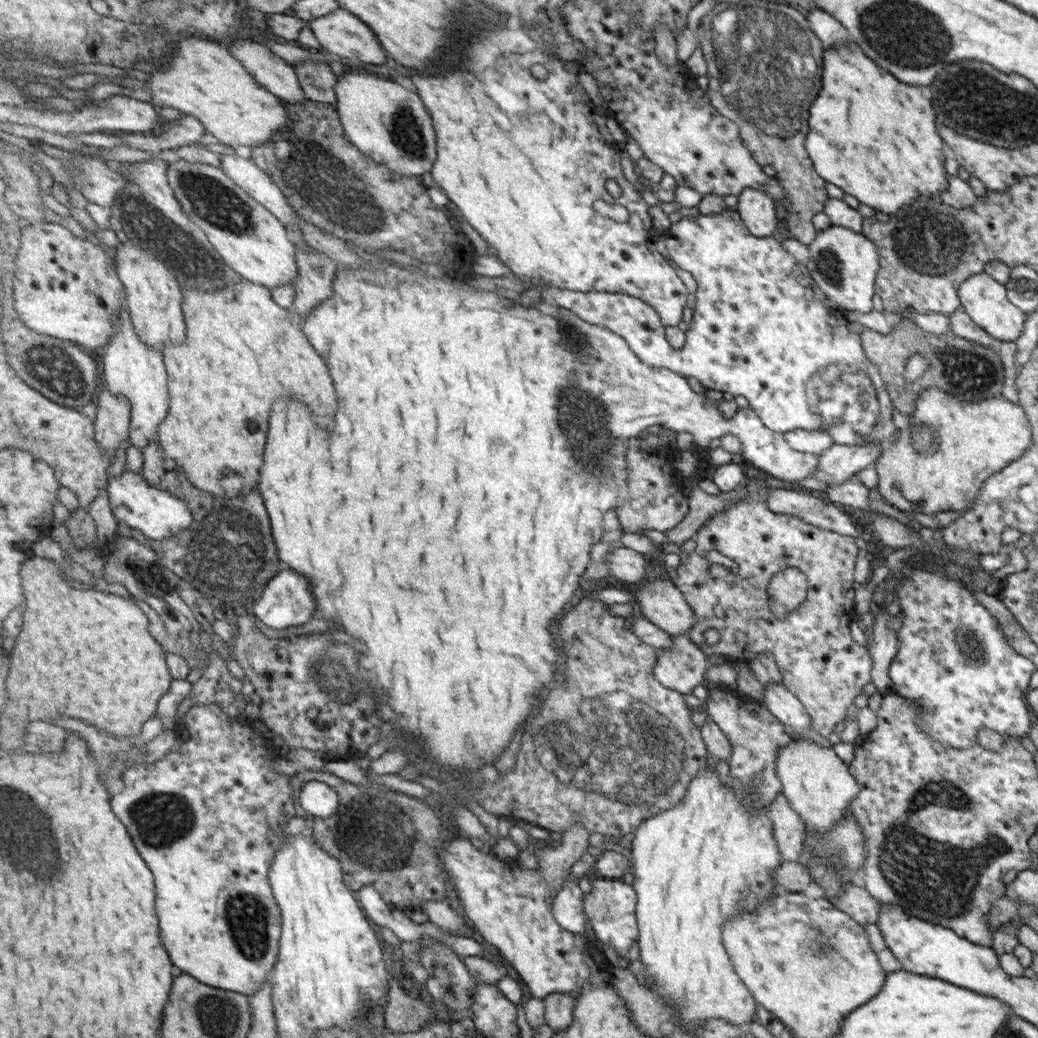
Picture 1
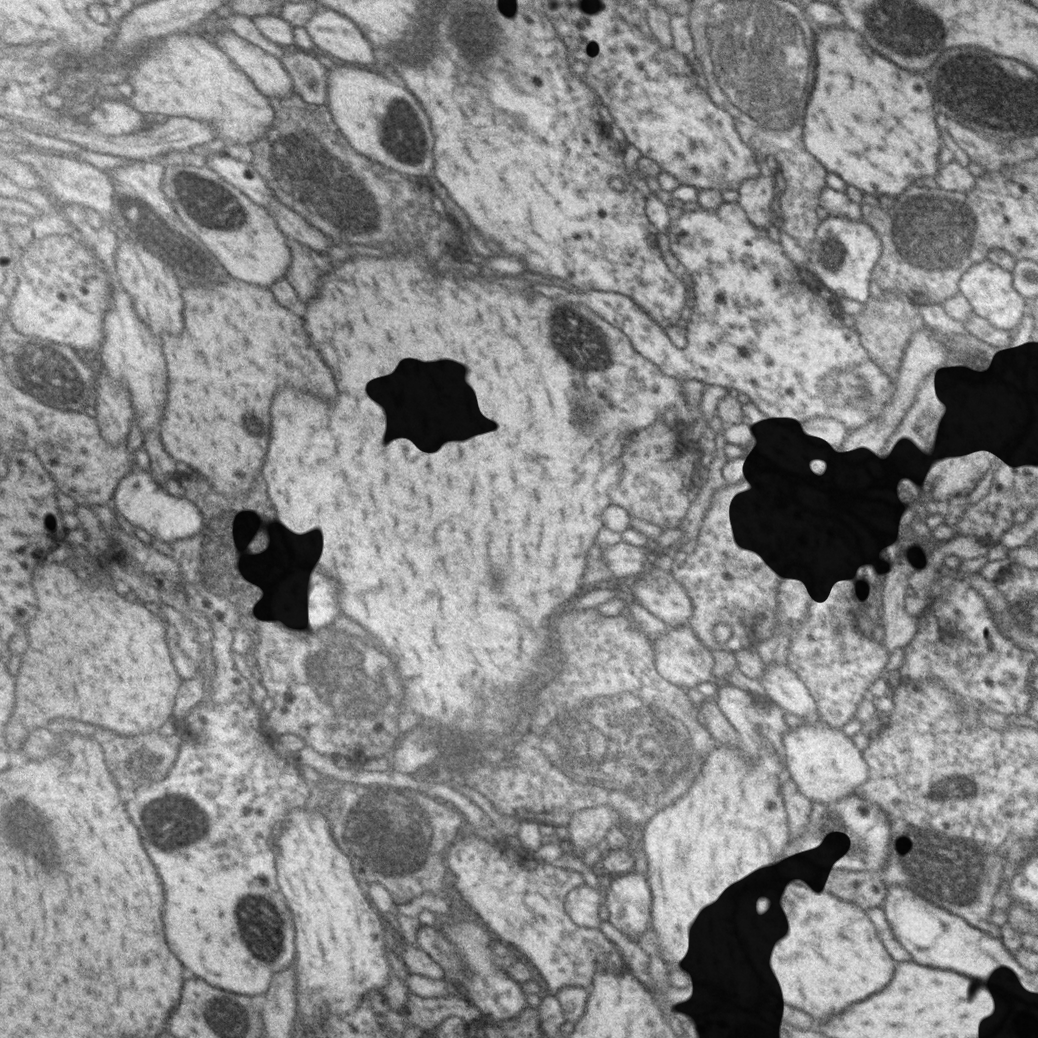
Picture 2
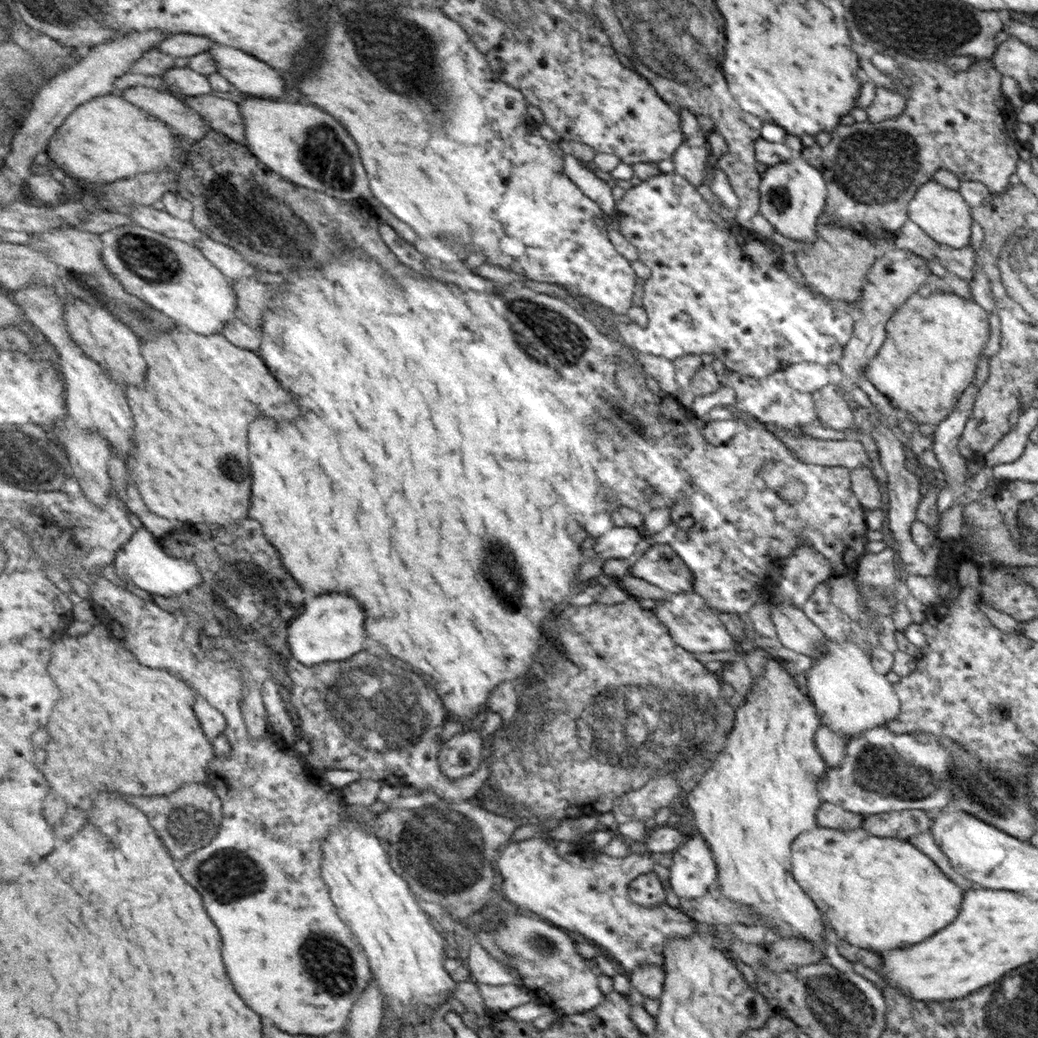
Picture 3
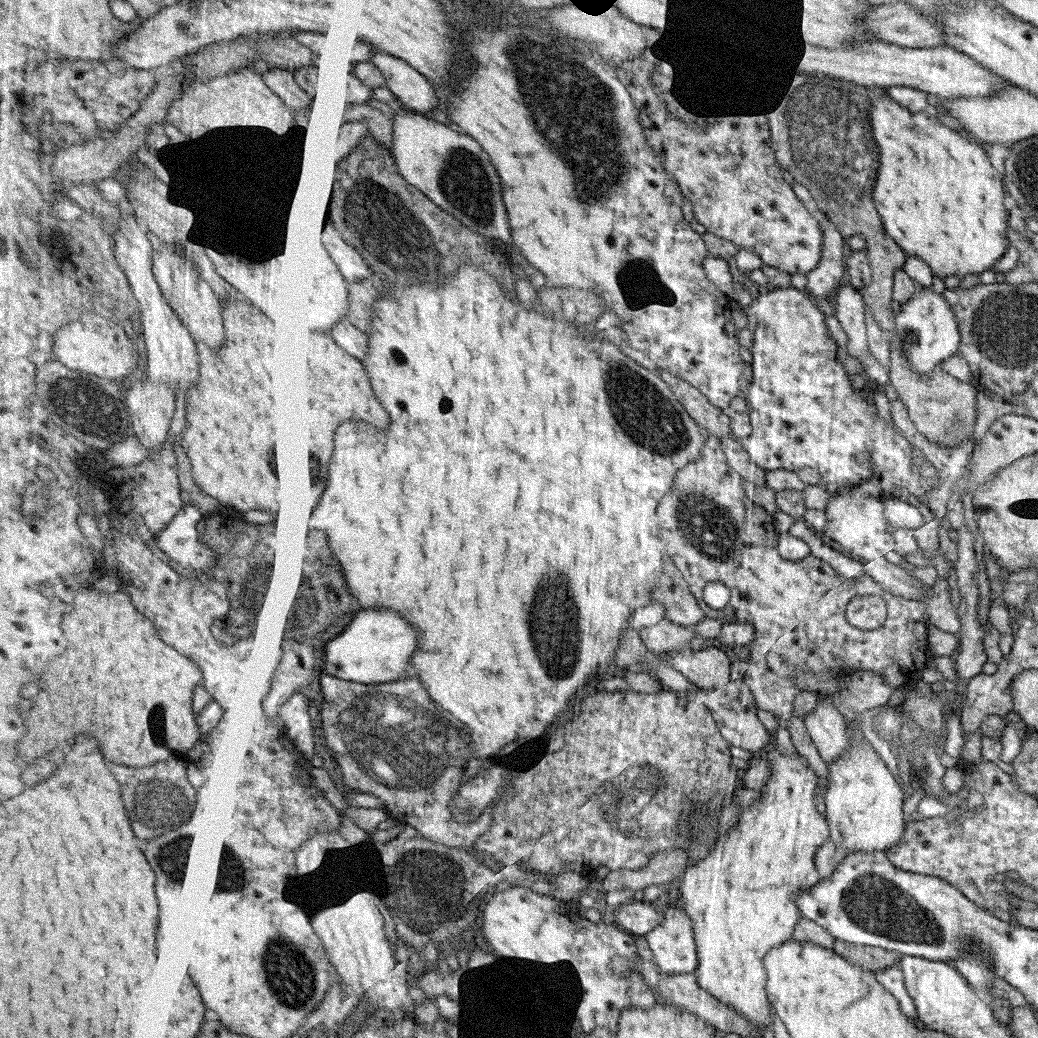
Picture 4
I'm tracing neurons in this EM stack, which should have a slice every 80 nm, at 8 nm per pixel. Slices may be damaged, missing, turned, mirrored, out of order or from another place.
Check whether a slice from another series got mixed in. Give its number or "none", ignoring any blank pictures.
none

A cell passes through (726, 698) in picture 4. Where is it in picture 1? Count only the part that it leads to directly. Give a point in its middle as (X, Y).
(682, 667)

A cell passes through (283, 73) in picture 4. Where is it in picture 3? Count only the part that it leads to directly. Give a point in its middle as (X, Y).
(169, 109)

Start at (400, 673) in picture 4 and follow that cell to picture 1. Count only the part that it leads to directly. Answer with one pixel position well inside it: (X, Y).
(288, 602)

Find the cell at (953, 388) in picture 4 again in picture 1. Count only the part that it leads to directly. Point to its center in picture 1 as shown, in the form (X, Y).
(957, 366)

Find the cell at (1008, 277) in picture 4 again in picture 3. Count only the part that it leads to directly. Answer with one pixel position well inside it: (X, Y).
(887, 105)

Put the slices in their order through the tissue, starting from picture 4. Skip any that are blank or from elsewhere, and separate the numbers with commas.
4, 3, 2, 1

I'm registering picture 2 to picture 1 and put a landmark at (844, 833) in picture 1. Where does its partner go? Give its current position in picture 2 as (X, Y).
(855, 826)

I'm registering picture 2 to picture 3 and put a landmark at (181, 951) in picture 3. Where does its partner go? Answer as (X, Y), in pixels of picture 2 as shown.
(116, 885)

